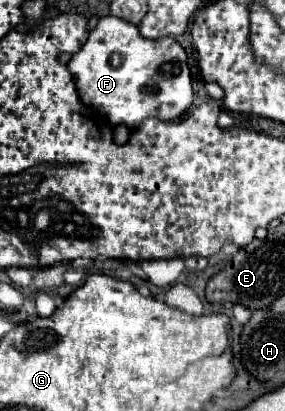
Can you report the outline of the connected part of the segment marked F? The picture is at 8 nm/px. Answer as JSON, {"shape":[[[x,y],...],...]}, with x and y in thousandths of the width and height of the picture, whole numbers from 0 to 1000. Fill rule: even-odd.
{"shape":[[[365,39],[344,49],[344,58],[316,78],[302,107],[239,151],[239,170],[253,180],[281,243],[302,258],[351,268],[393,307],[435,302],[449,311],[470,311],[505,287],[618,292],[674,253],[674,190],[667,190],[660,156],[653,156],[646,117],[611,92],[519,97],[491,83],[484,63],[442,54],[414,39]]]}

